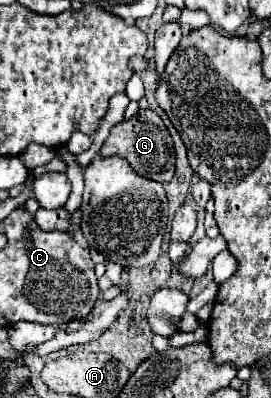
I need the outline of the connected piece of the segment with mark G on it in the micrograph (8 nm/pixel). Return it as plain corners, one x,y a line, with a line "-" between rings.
142,110
130,120
122,120
110,130
110,136
100,148
100,156
120,156
130,162
132,170
148,180
170,182
174,176
174,144
168,134
168,128
154,110

